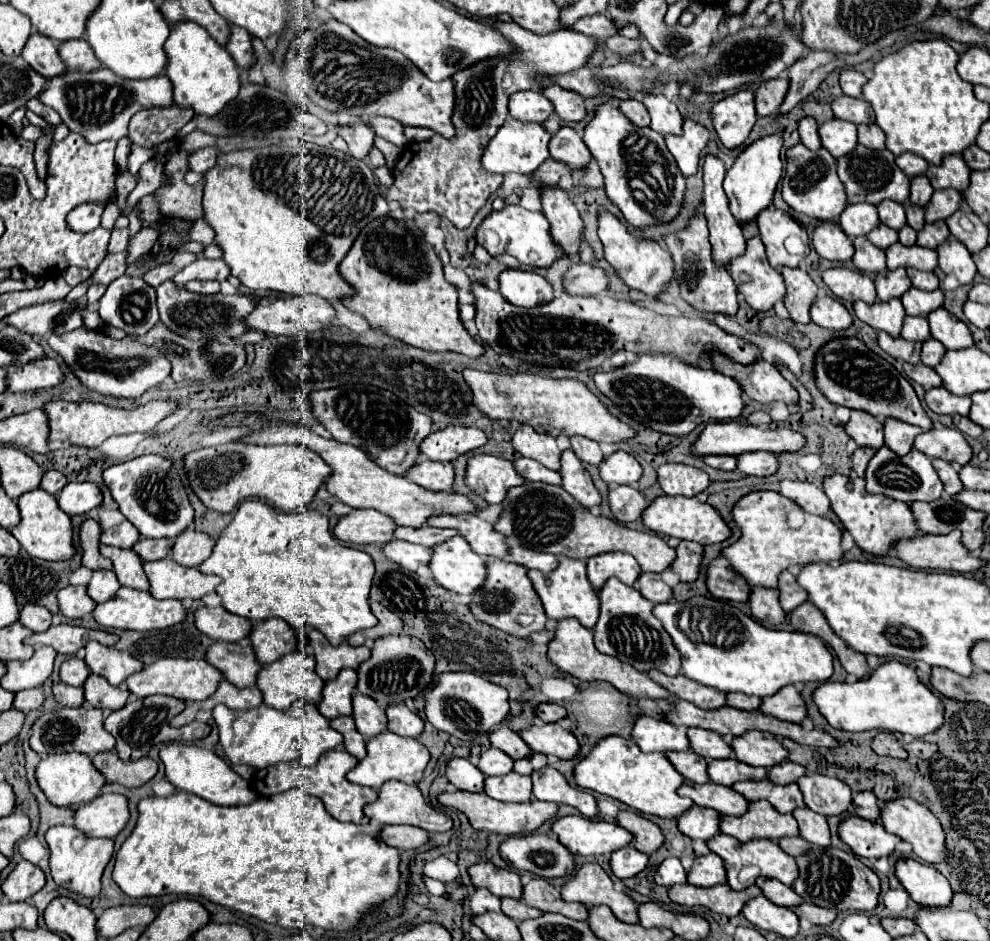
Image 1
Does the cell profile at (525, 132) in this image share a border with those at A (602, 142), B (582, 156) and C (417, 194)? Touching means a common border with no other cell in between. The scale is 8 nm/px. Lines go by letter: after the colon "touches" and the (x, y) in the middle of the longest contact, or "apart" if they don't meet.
A: apart
B: touches (548, 146)
C: touches (483, 149)

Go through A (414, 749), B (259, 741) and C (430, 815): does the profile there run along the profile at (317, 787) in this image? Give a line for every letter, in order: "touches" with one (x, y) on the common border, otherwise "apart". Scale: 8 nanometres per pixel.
A: touches (357, 783)
B: touches (299, 761)
C: touches (369, 803)

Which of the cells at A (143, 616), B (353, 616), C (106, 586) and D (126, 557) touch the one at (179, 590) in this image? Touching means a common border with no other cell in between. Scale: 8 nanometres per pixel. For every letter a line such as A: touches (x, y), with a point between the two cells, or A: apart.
A: touches (165, 598)
B: touches (211, 574)
C: apart
D: touches (146, 576)

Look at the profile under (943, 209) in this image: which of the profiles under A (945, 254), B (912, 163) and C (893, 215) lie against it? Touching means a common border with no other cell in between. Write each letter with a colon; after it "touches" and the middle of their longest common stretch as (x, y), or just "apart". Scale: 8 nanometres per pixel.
A: apart
B: apart
C: apart

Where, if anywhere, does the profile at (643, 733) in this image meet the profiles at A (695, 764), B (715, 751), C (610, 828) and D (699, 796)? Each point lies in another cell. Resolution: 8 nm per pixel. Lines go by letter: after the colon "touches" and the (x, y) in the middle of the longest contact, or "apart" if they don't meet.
A: touches (678, 751)
B: touches (688, 739)
C: apart
D: apart

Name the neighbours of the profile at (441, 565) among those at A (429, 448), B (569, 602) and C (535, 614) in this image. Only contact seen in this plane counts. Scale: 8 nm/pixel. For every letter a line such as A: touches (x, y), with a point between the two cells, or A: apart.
A: apart
B: apart
C: touches (484, 578)

